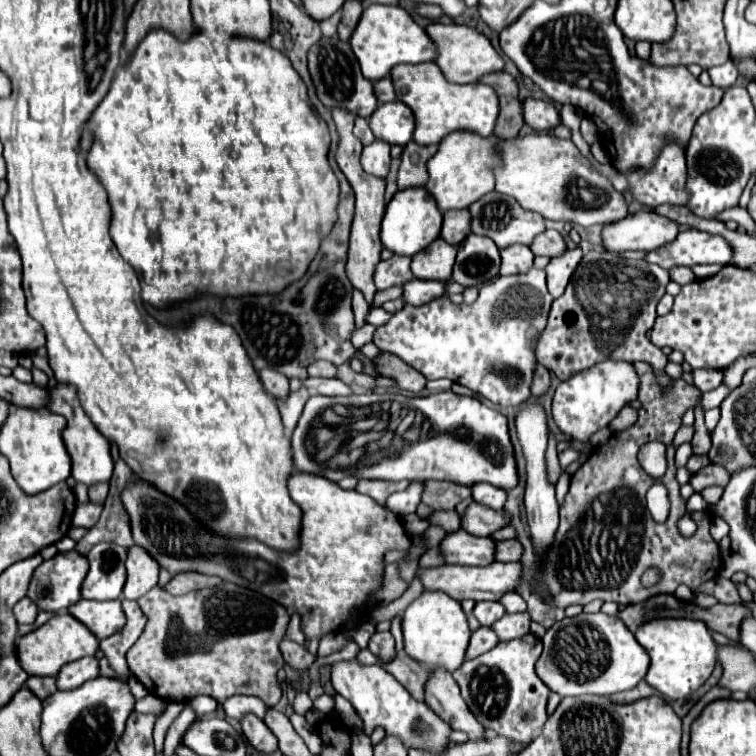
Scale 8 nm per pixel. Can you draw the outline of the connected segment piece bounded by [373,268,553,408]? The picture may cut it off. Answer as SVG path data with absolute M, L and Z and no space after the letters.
M529 270L527 274L515 276L497 276L489 284L479 288L479 298L473 304L453 304L449 296L437 298L423 306L407 304L403 310L395 312L389 324L379 326L373 338L373 344L383 352L391 352L399 356L405 364L419 370L427 380L449 378L479 396L487 398L497 406L521 406L531 398L531 382L533 372L537 366L535 358L535 344L545 330L549 308L553 296L547 292L545 286L545 272L543 270Z

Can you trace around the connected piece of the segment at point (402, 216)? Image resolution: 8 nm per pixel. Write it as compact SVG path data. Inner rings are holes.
M425 186L405 188L405 190L399 190L387 204L383 228L381 228L381 242L385 248L389 248L395 254L413 256L439 238L441 222L443 222L443 214L439 212L437 202L433 200L433 196L429 196Z

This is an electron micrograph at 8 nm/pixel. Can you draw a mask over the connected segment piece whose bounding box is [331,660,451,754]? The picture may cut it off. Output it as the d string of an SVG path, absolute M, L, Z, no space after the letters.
M357 660L335 662L331 668L331 684L337 693L347 698L357 714L363 720L363 732L367 736L373 734L375 728L383 728L385 736L395 736L403 742L403 746L429 750L435 754L445 752L451 746L451 728L443 722L425 702L417 702L389 672L385 672L379 664L363 666Z

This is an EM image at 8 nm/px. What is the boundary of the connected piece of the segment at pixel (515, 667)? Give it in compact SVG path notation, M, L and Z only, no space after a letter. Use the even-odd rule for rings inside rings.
M525 634L523 638L499 642L489 652L465 660L461 668L453 672L453 678L461 686L461 696L477 716L485 724L485 728L493 728L497 734L507 736L517 742L531 742L541 734L543 724L547 722L547 696L549 688L535 674L535 662L541 656L541 638L535 634Z

